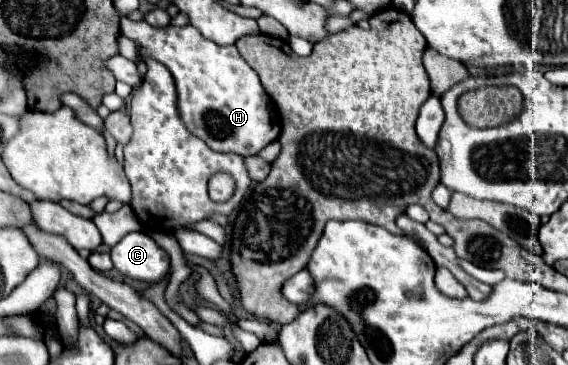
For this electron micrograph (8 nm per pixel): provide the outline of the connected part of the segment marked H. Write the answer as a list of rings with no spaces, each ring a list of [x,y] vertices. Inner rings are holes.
[[[122,18],[120,24],[122,24],[122,34],[126,38],[138,42],[144,56],[162,62],[170,70],[170,74],[176,82],[178,108],[180,108],[180,116],[182,116],[186,128],[192,134],[196,134],[198,138],[202,138],[212,150],[234,152],[240,156],[254,156],[264,146],[268,146],[270,142],[274,142],[280,136],[278,112],[276,112],[270,96],[262,88],[256,70],[252,66],[248,66],[248,62],[240,56],[236,46],[218,46],[212,40],[204,38],[200,34],[200,30],[190,24],[180,26],[180,28],[178,26],[156,28],[156,26],[150,26],[146,20],[130,20],[130,18]]]

